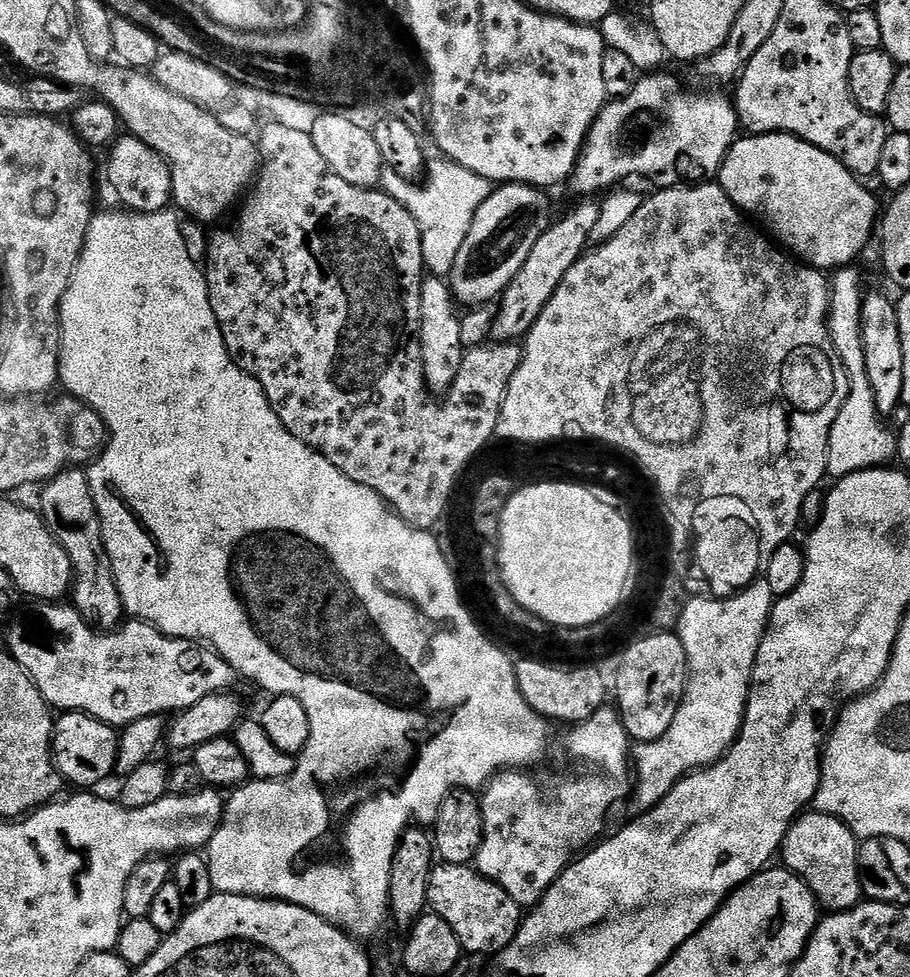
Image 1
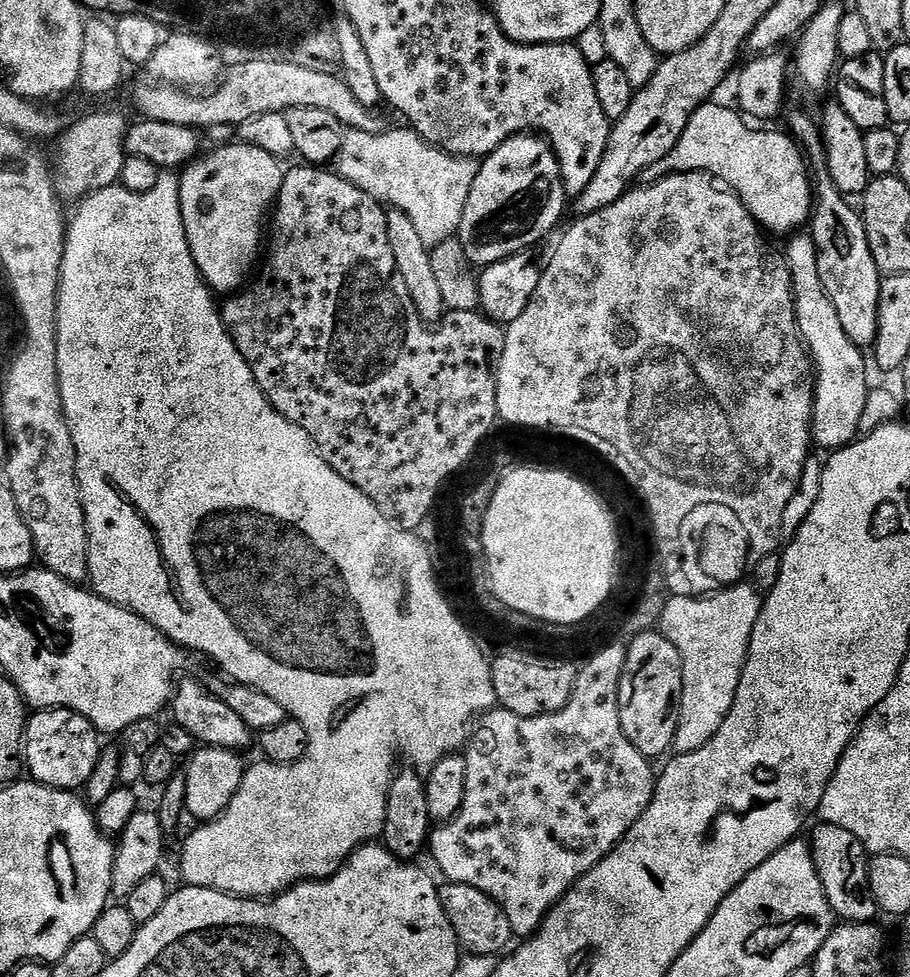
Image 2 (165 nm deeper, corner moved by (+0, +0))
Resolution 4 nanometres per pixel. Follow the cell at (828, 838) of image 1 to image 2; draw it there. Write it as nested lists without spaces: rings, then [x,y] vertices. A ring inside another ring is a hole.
[[[820,822],[817,825],[810,835],[812,857],[832,911],[841,921],[849,924],[873,923],[881,911],[876,899],[868,891],[869,852],[862,846],[862,842],[858,842],[858,838],[854,838],[854,834],[850,834],[850,830],[842,830],[842,826],[837,824]]]

